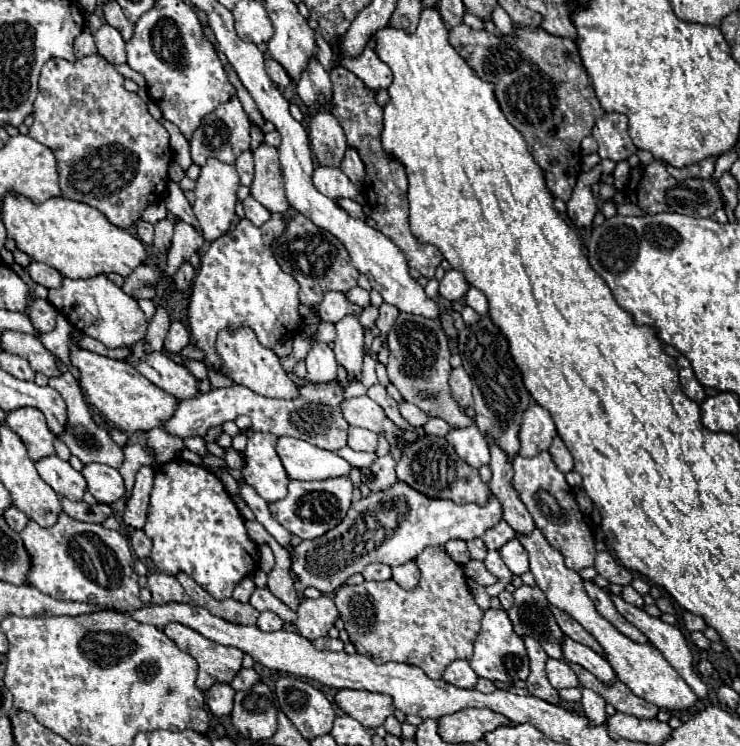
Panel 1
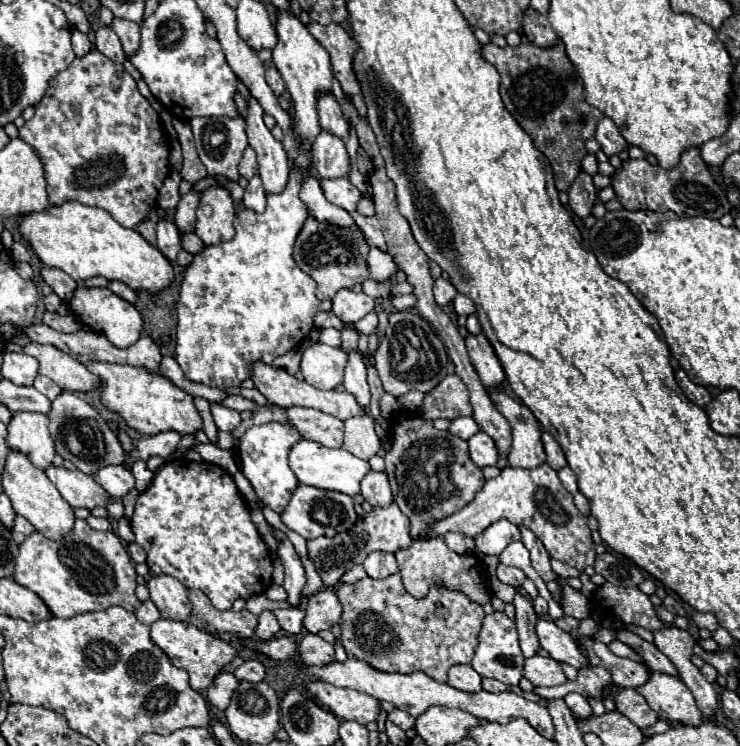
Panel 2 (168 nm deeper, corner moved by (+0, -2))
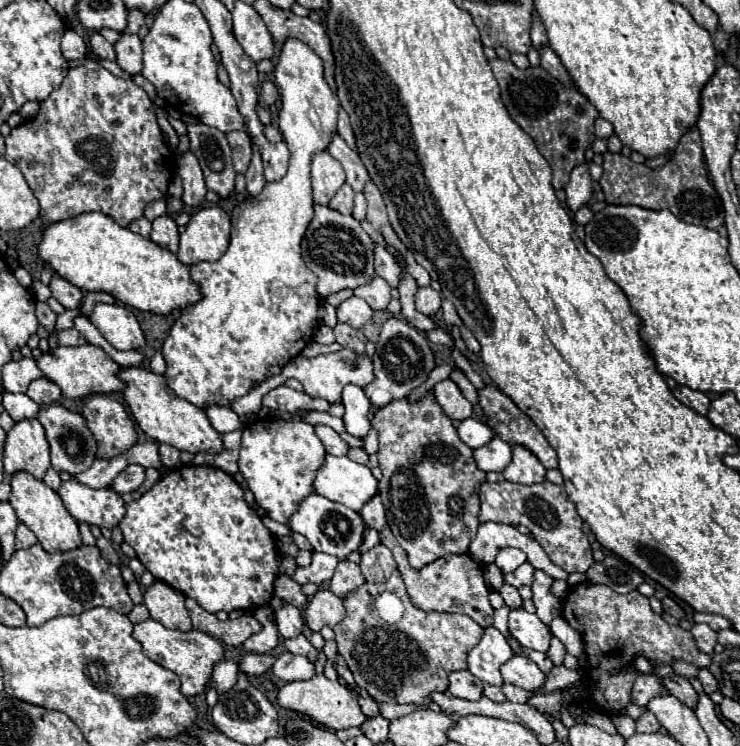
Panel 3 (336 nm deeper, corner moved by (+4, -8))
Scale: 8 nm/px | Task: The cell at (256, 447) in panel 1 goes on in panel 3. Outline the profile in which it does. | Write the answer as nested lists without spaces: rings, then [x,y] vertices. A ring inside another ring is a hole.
[[[257,419],[243,427],[239,471],[247,479],[257,503],[269,513],[273,521],[283,525],[299,509],[301,501],[313,493],[313,473],[325,461],[325,449],[315,435],[313,425],[285,419]]]

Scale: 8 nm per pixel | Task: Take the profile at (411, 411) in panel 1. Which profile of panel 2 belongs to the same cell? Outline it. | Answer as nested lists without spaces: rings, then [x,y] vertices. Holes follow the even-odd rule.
[[[447,375],[433,391],[429,391],[423,399],[423,405],[417,409],[421,419],[457,419],[471,415],[469,389],[461,383],[461,377]]]

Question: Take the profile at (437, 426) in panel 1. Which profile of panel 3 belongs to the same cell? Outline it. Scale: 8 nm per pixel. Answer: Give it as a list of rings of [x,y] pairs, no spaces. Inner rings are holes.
[[[469,417],[465,421],[461,421],[459,425],[459,437],[463,443],[467,443],[471,449],[479,449],[481,445],[487,445],[495,433],[491,427],[487,427],[483,421],[475,419],[475,417]]]

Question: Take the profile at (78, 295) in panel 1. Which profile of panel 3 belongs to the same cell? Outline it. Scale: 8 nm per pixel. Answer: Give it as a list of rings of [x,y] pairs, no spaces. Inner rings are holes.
[[[95,305],[89,321],[99,329],[99,333],[119,351],[141,349],[145,345],[145,335],[135,319],[133,311],[123,305]]]

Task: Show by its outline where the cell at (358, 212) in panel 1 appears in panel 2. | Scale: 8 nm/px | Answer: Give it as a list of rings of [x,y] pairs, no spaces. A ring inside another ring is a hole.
[[[355,211],[355,213],[353,213],[353,219],[355,219],[357,227],[359,227],[359,229],[365,233],[365,237],[369,239],[369,245],[375,245],[375,247],[387,251],[381,225],[379,225],[379,221],[377,221],[375,217],[365,217],[365,215],[361,215],[361,213]]]

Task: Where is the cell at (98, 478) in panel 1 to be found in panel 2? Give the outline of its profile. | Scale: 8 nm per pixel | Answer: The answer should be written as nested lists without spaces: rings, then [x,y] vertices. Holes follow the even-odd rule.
[[[109,465],[109,467],[101,467],[95,475],[93,481],[99,483],[111,497],[123,497],[127,495],[133,487],[135,487],[135,479],[133,473],[127,471],[125,467],[117,467],[117,465]]]

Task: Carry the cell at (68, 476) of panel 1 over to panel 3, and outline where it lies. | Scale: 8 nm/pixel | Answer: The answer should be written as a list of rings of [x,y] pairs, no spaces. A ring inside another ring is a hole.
[[[75,479],[61,483],[57,491],[63,499],[65,509],[75,521],[113,529],[125,515],[125,503],[113,489],[91,489]]]

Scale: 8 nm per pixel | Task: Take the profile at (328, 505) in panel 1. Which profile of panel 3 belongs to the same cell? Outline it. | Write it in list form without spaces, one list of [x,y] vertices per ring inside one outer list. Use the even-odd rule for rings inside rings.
[[[311,493],[309,497],[303,499],[299,511],[291,517],[289,529],[305,535],[309,539],[309,543],[313,545],[313,551],[323,551],[337,559],[347,559],[347,555],[357,551],[357,547],[361,545],[365,523],[361,519],[361,515],[355,513],[353,509],[349,509],[341,503],[329,501],[317,493]]]

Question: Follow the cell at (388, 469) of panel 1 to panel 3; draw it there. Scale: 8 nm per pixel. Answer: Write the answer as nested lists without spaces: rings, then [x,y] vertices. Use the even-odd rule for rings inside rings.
[[[375,495],[375,497],[359,511],[359,515],[363,517],[365,525],[371,527],[371,529],[381,531],[381,529],[387,525],[387,521],[385,521],[385,509],[383,509],[383,505],[381,505],[381,497],[379,497],[379,495]]]

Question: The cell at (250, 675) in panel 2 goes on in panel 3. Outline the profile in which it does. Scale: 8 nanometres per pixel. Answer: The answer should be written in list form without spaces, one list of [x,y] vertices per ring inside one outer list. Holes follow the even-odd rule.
[[[247,653],[241,663],[239,663],[239,669],[245,671],[247,675],[261,675],[265,673],[267,669],[271,669],[271,665],[275,663],[275,655],[257,655],[257,653]]]

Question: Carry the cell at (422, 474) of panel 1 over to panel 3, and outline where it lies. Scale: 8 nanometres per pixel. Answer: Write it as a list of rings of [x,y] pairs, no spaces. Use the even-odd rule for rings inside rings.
[[[429,391],[419,401],[409,401],[403,397],[391,401],[385,407],[379,407],[371,419],[371,425],[379,435],[377,457],[383,471],[383,479],[379,481],[379,495],[385,505],[387,523],[399,547],[405,549],[409,565],[413,569],[421,569],[423,565],[433,563],[437,557],[467,553],[469,543],[477,535],[479,527],[479,487],[485,481],[485,471],[477,469],[473,461],[473,449],[469,449],[457,437],[457,429],[437,405],[433,393]]]

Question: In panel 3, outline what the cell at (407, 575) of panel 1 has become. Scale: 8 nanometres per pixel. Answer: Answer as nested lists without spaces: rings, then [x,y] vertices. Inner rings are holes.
[[[385,527],[381,531],[381,543],[391,549],[391,553],[397,561],[397,569],[403,575],[407,593],[411,595],[413,605],[417,605],[423,611],[435,611],[435,613],[465,613],[475,623],[479,623],[483,629],[491,627],[495,609],[489,603],[489,589],[483,581],[483,567],[477,565],[477,561],[473,561],[473,557],[469,557],[467,553],[465,555],[447,555],[447,557],[441,557],[441,559],[425,565],[423,569],[415,571],[413,567],[409,567],[407,555],[393,539],[393,533],[389,527]]]

